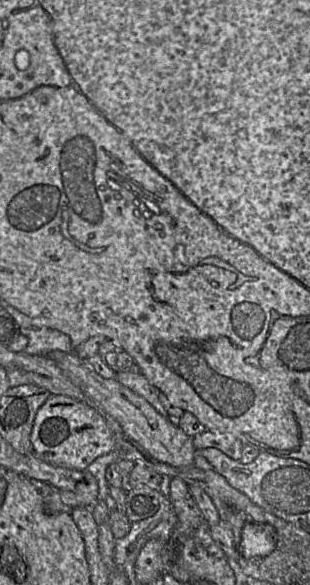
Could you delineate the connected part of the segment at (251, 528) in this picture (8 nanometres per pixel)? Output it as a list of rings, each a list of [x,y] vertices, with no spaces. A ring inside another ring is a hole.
[[[246,523],[241,531],[238,551],[242,559],[264,556],[271,553],[276,544],[272,526],[263,523]]]

